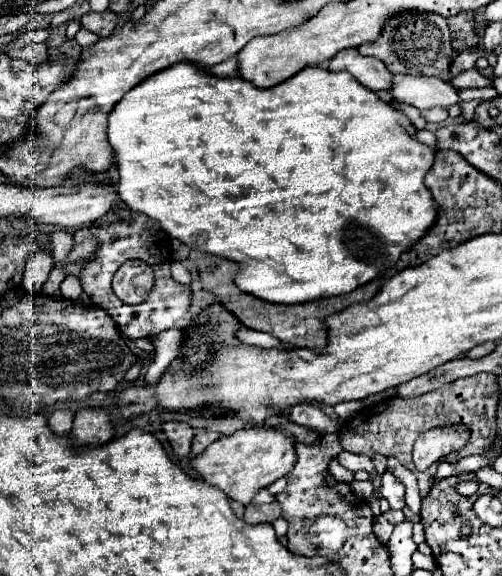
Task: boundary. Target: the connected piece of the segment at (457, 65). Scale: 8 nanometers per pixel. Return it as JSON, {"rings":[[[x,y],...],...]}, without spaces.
{"rings":[[[479,47],[459,51],[457,57],[453,59],[451,67],[449,67],[449,73],[451,73],[451,75],[459,75],[459,73],[463,73],[463,71],[467,71],[467,69],[473,69],[477,59],[479,59]]]}

